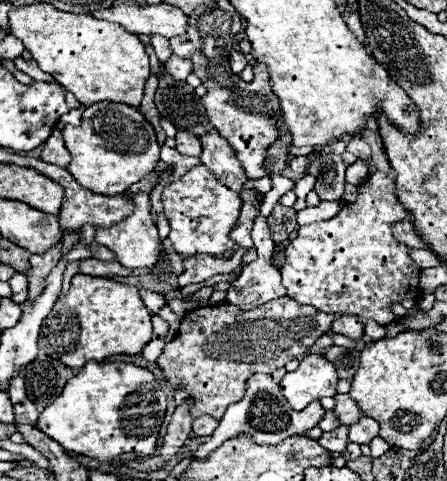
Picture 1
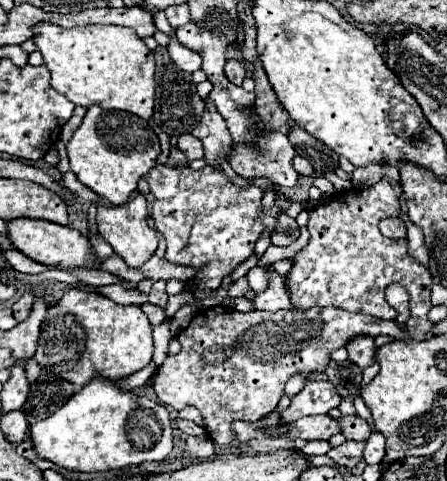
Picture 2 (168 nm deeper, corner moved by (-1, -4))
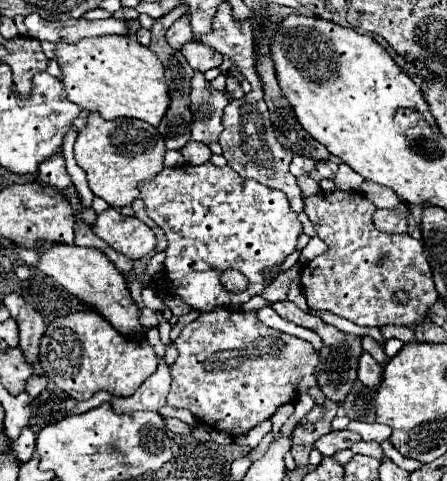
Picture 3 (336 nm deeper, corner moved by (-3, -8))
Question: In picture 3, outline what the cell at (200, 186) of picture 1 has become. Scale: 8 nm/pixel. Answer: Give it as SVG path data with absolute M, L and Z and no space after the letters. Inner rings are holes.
M212 162L190 166L182 164L176 168L164 168L152 180L140 184L140 198L146 204L148 216L164 230L168 238L164 274L172 288L170 294L180 296L188 306L210 312L214 306L242 304L254 294L262 294L266 288L264 272L280 264L292 250L296 250L296 238L302 232L302 224L296 218L296 212L290 208L284 192L268 188L256 180L240 178L230 166L214 166ZM224 270L236 270L248 278L248 288L244 292L228 292L220 282Z

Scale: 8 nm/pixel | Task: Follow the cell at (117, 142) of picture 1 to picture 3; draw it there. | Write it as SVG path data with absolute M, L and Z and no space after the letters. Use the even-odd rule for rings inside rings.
M98 114L88 116L84 130L74 142L74 158L86 172L90 190L94 196L106 200L114 208L130 206L140 196L138 184L156 176L164 168L164 152L164 140L154 126L134 118L106 122Z

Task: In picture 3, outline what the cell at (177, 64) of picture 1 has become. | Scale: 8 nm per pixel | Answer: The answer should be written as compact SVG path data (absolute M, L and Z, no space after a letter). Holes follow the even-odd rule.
M190 42L190 44L184 44L180 48L182 56L188 60L188 64L198 70L198 72L206 72L210 68L216 68L220 66L222 62L222 54L216 54L210 46L206 44L200 44L200 42Z

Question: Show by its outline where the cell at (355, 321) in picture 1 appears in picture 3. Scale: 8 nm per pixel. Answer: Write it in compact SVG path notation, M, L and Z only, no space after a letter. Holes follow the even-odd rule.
M368 352L358 358L358 378L368 388L376 388L382 380L382 366Z

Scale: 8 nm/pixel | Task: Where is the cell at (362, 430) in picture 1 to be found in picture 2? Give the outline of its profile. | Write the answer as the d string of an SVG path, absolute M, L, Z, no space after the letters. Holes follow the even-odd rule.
M374 432L372 436L370 436L370 440L366 442L366 450L364 450L364 460L366 460L366 464L380 464L382 460L384 460L384 454L386 454L386 450L384 450L384 436L380 434L380 432Z

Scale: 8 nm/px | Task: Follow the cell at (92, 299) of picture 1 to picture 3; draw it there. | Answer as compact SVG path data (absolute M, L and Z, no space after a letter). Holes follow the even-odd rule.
M96 310L72 312L68 316L62 316L62 318L56 318L54 322L50 322L50 326L40 342L40 358L38 360L40 360L40 366L46 372L46 376L60 390L64 390L68 396L72 396L76 400L88 400L92 394L96 394L100 390L108 390L114 396L132 396L138 390L138 386L156 370L156 364L158 364L156 352L154 352L152 344L148 344L146 338L142 338L142 336L128 338L128 336L120 334Z

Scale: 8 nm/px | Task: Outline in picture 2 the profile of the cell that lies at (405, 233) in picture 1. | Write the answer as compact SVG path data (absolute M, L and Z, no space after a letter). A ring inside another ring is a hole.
M386 218L380 222L380 232L388 238L406 238L406 226L400 218Z

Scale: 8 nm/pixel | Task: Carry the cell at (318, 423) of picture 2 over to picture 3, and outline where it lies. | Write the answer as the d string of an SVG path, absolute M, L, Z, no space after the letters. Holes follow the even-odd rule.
M332 430L324 436L320 436L314 442L314 448L320 450L324 456L332 456L334 452L342 450L342 448L350 448L356 440L360 440L360 436L356 432L350 430Z

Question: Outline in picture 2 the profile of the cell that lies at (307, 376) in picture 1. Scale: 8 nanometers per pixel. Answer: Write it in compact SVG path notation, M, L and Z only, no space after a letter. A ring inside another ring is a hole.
M306 382L302 392L292 398L292 404L280 412L280 428L272 434L272 438L278 438L286 432L286 428L296 422L302 416L314 416L314 414L328 414L332 408L338 408L342 398L338 396L334 384L330 382Z

